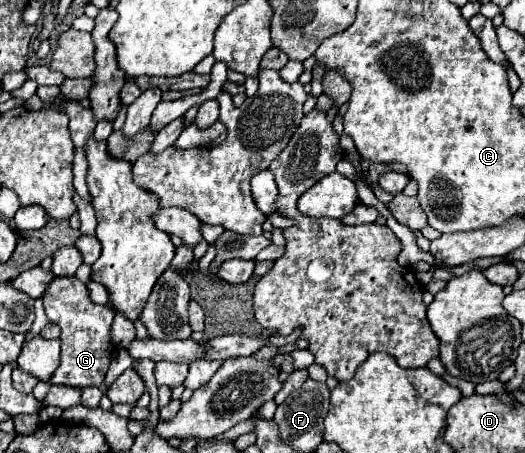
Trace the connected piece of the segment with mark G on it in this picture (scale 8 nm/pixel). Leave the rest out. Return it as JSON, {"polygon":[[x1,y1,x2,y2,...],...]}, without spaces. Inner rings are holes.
{"polygon":[[54,278,44,292,44,310,52,324,60,326,60,366,50,378,50,384,66,384,76,388,102,386,106,370,110,366,110,356,116,352,116,346,110,338,110,326,114,320,114,310,90,300,86,284,78,278]]}

